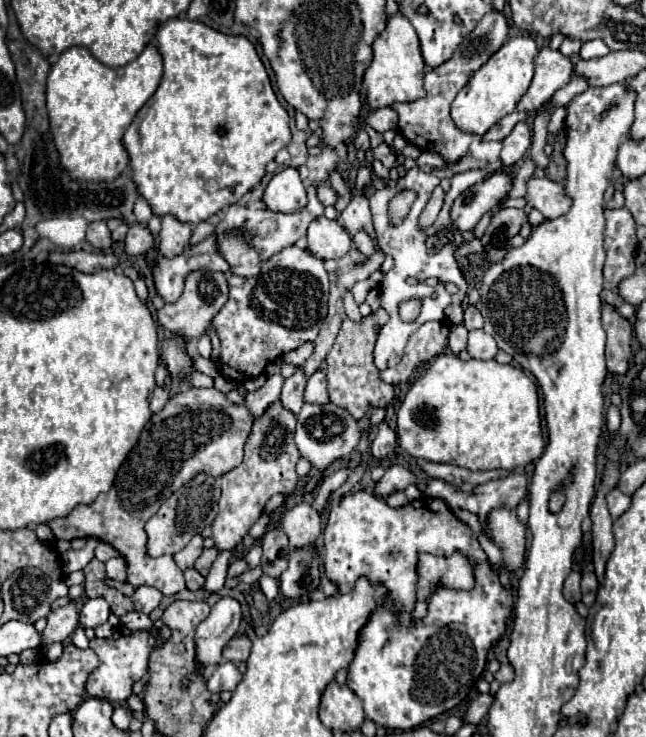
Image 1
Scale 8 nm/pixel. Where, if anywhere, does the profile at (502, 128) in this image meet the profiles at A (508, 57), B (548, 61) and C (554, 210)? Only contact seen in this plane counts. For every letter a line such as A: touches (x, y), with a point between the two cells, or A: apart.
A: touches (497, 122)
B: touches (523, 111)
C: apart

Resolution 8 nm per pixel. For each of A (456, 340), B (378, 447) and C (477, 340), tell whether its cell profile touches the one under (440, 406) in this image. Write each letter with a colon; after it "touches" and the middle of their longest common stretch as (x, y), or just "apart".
A: touches (452, 352)
B: touches (396, 436)
C: touches (481, 359)

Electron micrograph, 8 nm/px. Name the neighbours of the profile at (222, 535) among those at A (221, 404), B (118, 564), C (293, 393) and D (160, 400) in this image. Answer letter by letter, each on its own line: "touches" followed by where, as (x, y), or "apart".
A: touches (243, 451)
B: apart
C: touches (287, 408)
D: apart

